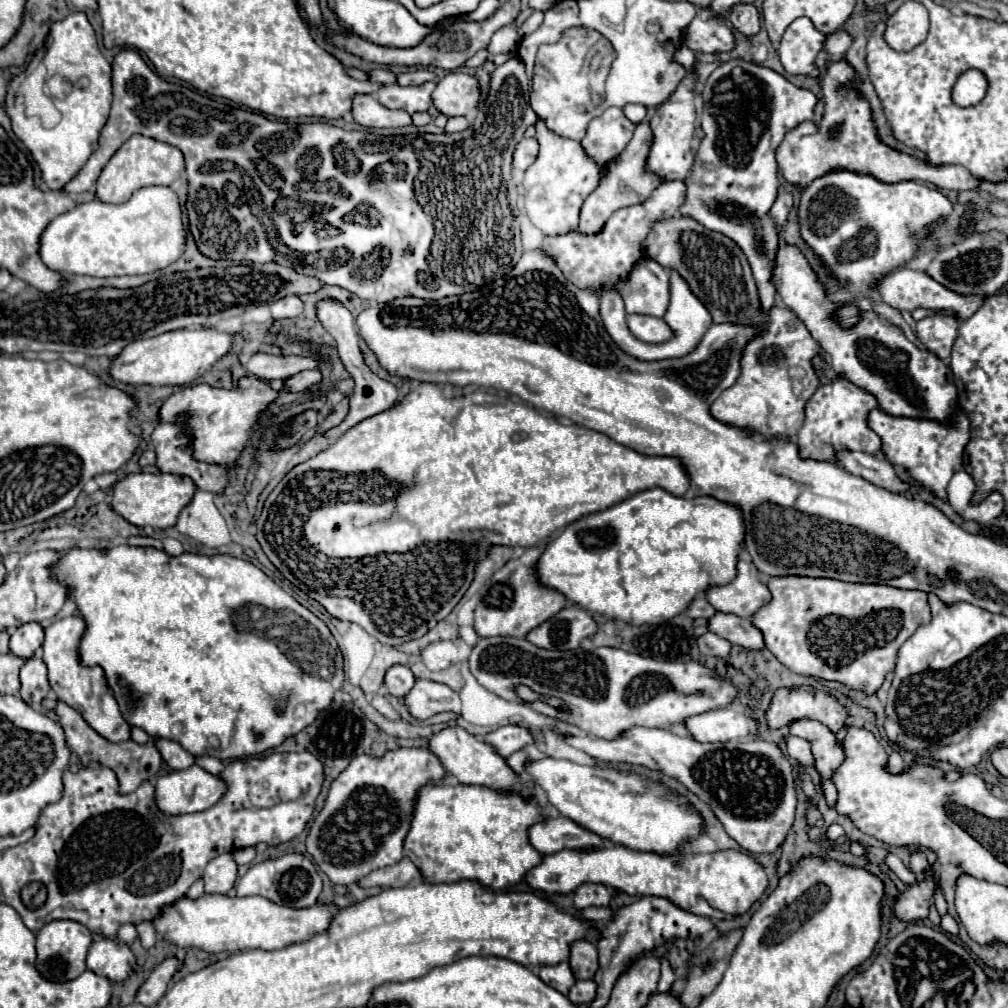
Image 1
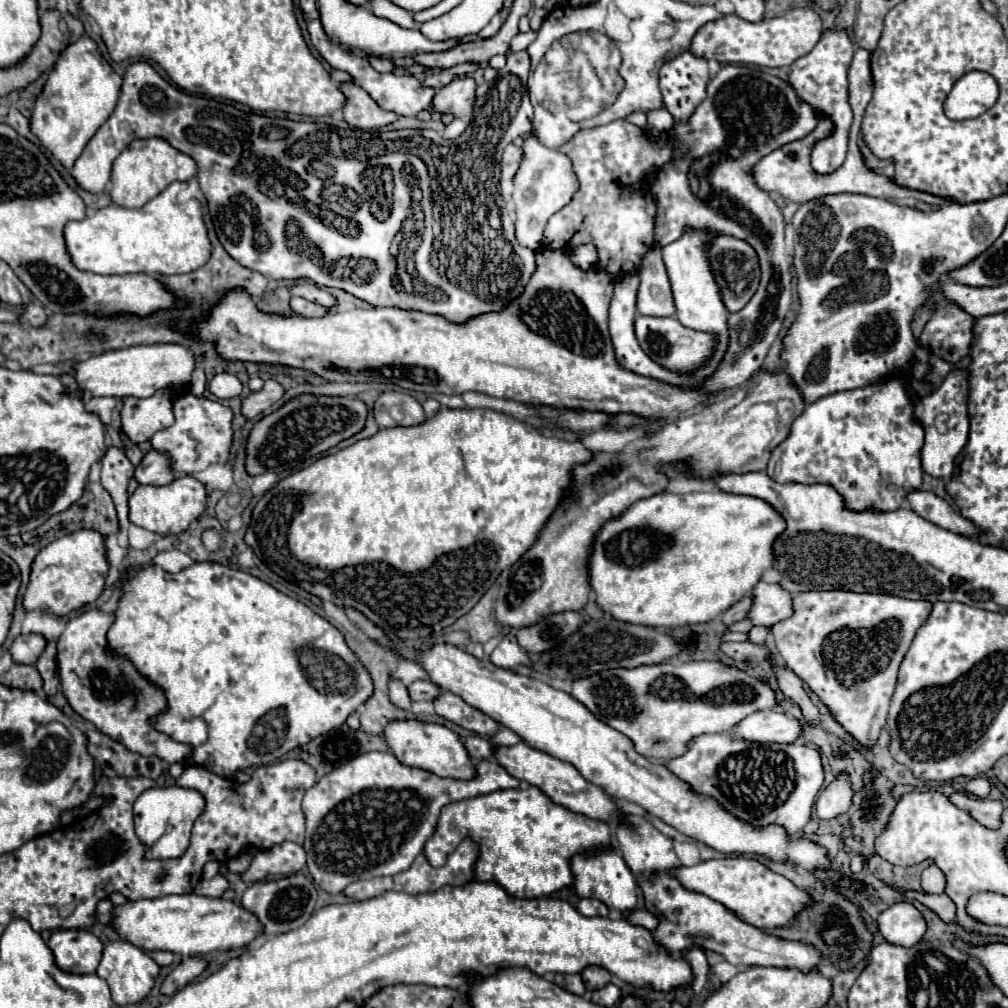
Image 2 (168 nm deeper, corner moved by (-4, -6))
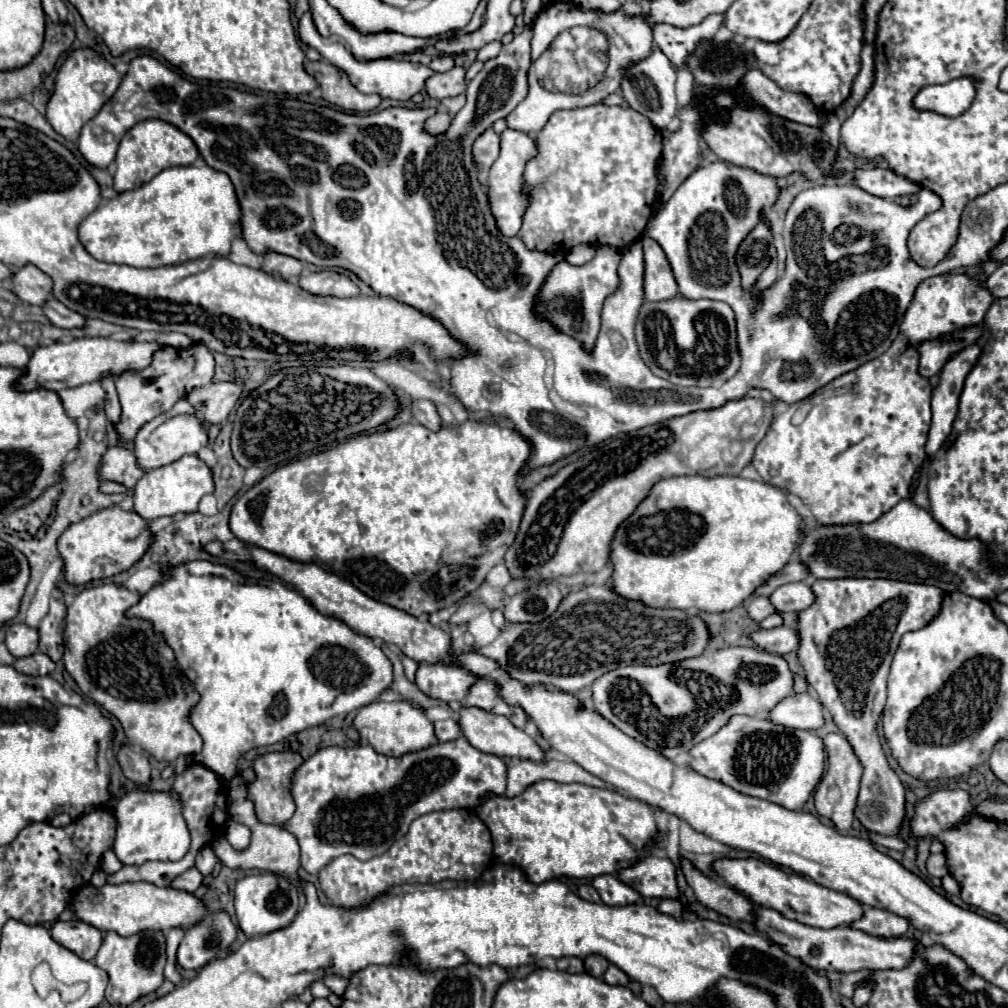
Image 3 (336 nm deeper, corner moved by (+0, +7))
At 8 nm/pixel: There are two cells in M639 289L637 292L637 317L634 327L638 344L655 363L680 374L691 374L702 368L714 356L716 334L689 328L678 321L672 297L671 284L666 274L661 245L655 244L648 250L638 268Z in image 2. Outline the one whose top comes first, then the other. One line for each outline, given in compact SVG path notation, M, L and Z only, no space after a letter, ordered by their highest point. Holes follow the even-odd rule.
M656 243L645 253L637 272L637 314L653 317L675 316L676 307L662 258L661 245Z
M637 314L634 322L636 339L644 353L655 363L680 374L691 374L702 368L714 356L716 334L689 328L673 317L653 317Z

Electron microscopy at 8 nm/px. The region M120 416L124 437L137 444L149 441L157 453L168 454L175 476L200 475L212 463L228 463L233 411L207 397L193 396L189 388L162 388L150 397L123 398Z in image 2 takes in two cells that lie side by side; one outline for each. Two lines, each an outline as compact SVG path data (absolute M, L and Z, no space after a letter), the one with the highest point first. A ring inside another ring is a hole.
M162 388L150 397L123 398L120 416L124 437L141 444L156 432L172 426L175 421L173 403L189 392L189 388Z
M189 392L174 401L173 412L173 425L156 432L149 442L157 453L169 455L175 476L200 475L212 463L228 463L233 442L233 411L230 407Z

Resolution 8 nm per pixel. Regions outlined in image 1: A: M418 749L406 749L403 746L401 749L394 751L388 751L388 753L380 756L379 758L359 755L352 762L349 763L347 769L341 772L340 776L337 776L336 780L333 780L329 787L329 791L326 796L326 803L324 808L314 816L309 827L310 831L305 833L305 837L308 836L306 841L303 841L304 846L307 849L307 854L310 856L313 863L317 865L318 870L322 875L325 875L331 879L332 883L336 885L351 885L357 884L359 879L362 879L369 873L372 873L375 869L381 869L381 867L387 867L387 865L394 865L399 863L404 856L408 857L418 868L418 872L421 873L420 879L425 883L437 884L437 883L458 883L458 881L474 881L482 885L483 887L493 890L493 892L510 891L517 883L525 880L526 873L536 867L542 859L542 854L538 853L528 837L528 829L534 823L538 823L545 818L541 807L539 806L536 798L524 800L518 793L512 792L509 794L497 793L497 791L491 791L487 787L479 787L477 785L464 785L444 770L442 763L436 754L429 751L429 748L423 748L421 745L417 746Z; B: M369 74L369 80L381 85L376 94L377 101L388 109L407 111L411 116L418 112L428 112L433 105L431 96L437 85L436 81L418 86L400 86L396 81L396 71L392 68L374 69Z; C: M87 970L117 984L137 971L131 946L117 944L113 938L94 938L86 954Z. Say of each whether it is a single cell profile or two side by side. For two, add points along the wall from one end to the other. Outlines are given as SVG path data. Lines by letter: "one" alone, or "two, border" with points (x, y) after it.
A: two, border (446, 772), (441, 782), (424, 784), (415, 793), (411, 820), (402, 842), (404, 855)
B: one
C: one

